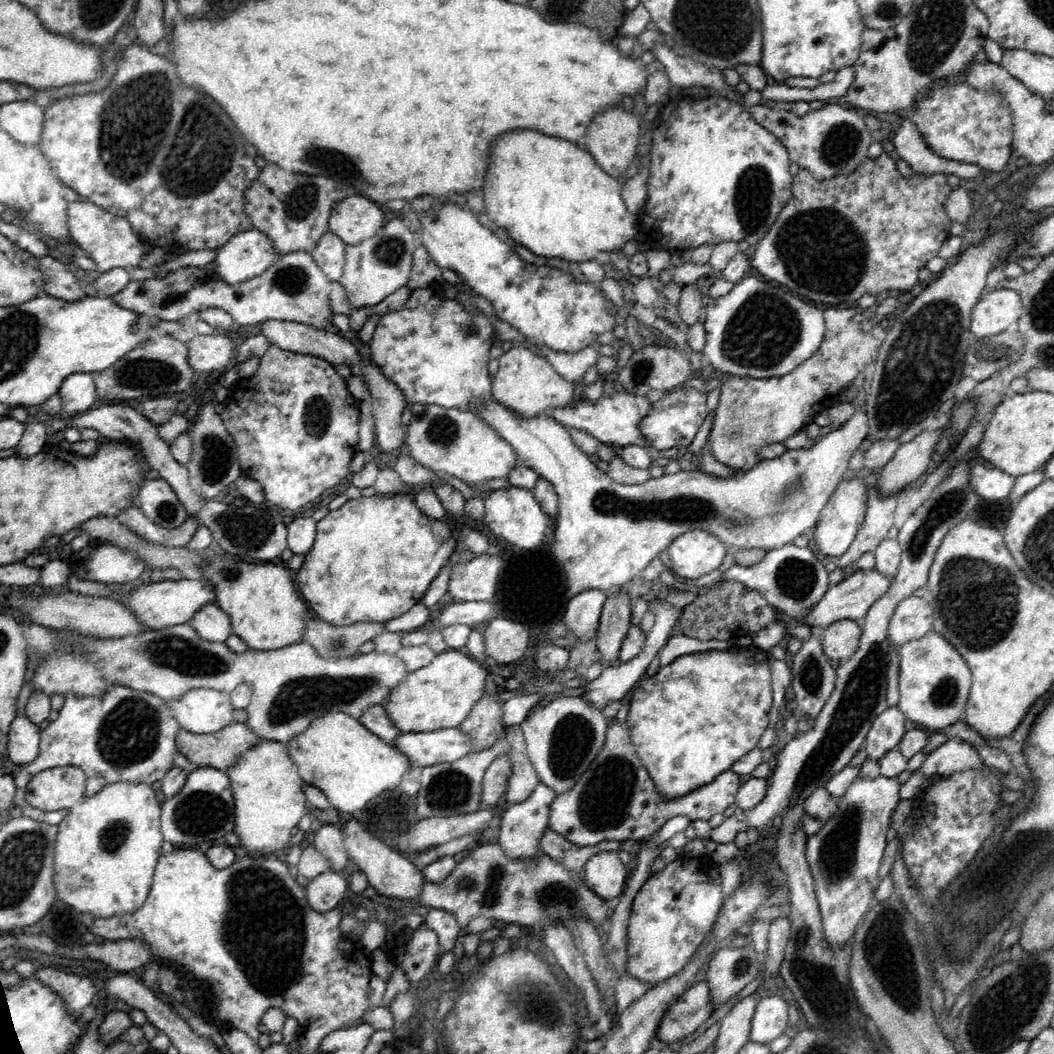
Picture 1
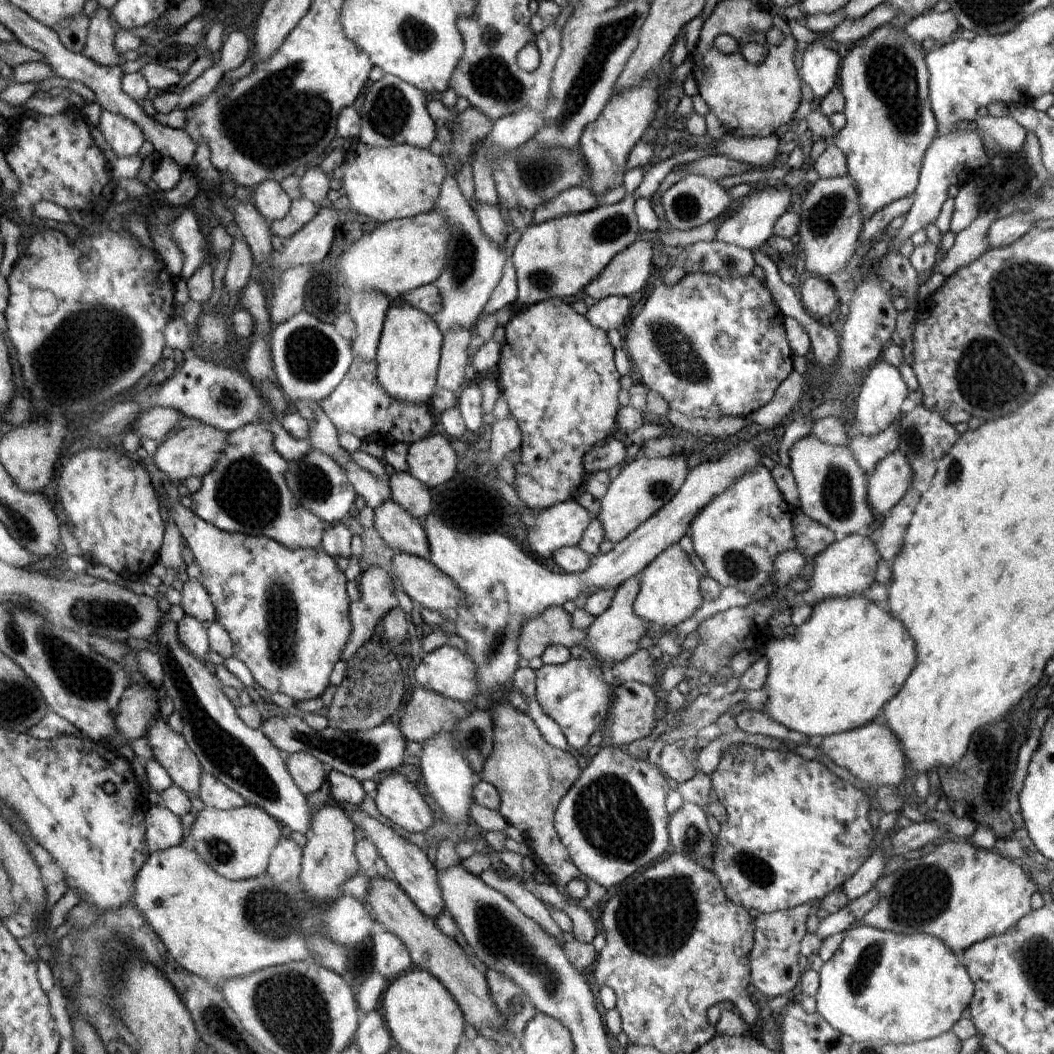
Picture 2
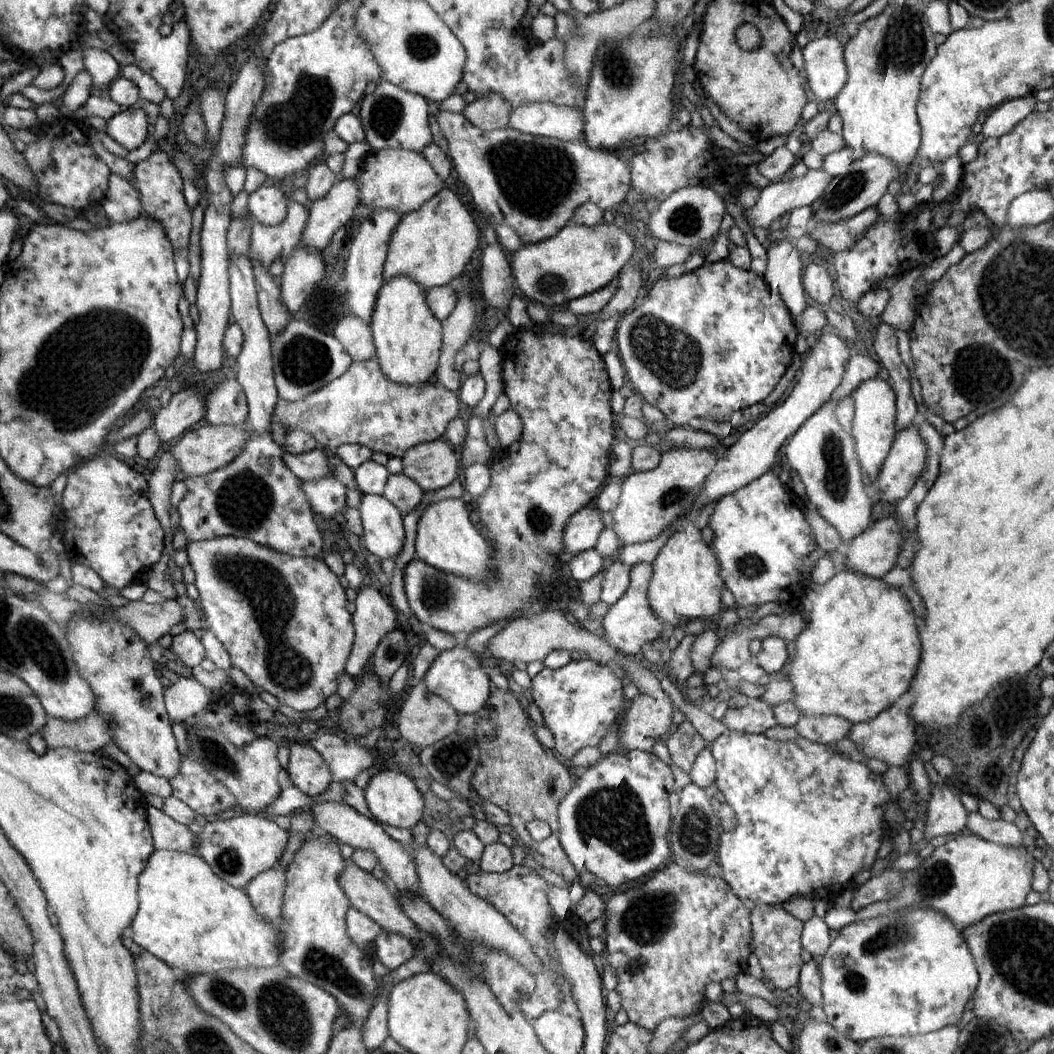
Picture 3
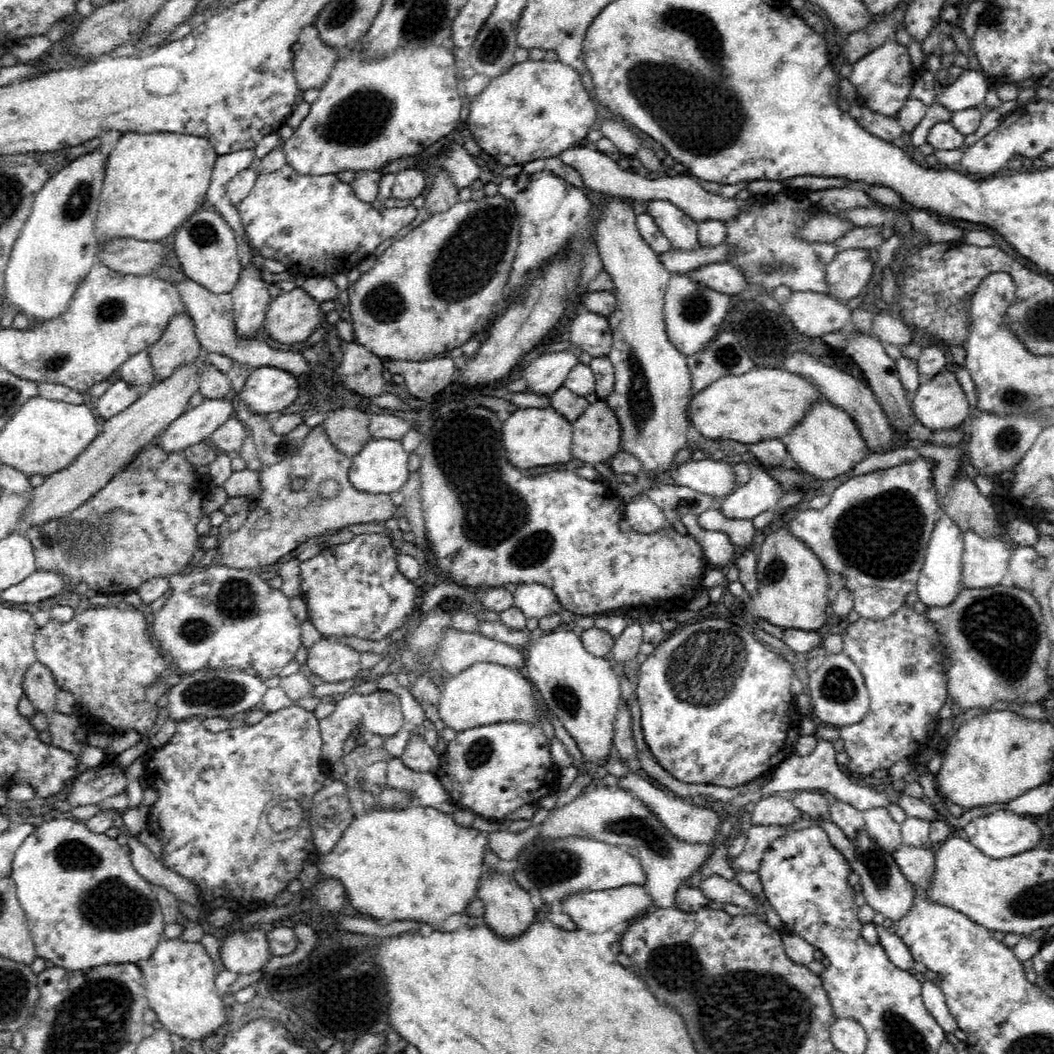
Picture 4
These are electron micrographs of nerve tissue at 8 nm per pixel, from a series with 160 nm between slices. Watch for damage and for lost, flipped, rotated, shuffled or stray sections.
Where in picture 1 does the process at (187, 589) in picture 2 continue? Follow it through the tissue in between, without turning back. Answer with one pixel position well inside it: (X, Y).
(615, 797)

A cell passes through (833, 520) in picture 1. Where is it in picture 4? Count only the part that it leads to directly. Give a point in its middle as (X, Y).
(268, 390)

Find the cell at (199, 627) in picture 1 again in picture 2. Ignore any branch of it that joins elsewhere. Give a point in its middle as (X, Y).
(575, 201)

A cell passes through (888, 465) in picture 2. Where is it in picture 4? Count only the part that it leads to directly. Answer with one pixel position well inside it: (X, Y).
(599, 911)

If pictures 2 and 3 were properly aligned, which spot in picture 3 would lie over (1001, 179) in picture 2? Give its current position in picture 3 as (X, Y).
(1003, 173)

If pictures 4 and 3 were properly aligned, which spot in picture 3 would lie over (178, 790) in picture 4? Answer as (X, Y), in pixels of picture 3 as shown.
(791, 870)

